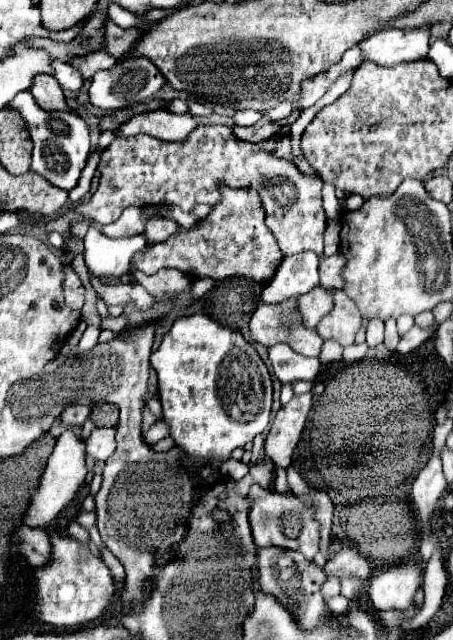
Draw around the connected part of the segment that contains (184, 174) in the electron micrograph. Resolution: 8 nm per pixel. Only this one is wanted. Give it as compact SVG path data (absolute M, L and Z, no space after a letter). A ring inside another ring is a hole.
M199 125L185 141L161 141L149 135L117 137L101 155L99 163L101 181L93 197L65 211L59 219L43 225L47 233L63 233L71 221L85 215L99 225L115 223L121 211L129 205L145 207L159 203L179 205L191 211L197 203L213 205L219 201L217 183L225 181L229 187L251 187L259 193L265 207L265 223L279 241L283 255L295 255L303 249L323 253L325 211L321 207L323 181L313 175L301 173L293 163L275 159L267 151L257 149L253 143L237 139L225 125Z

